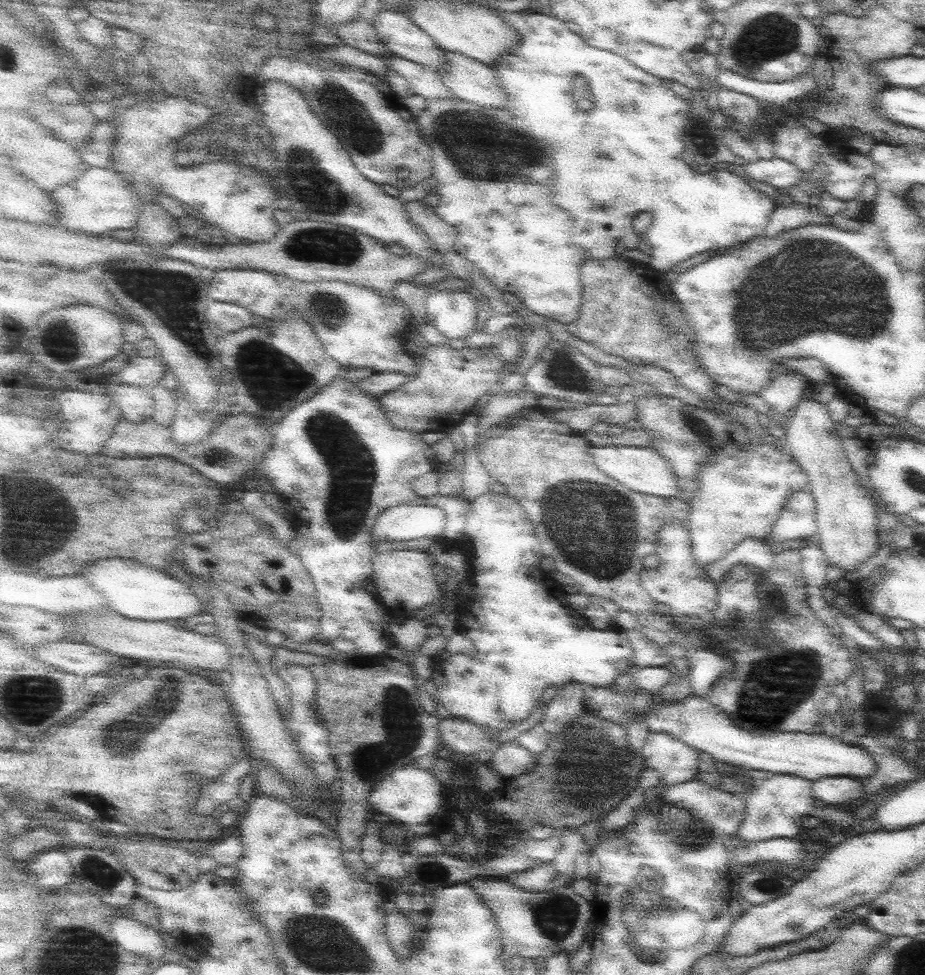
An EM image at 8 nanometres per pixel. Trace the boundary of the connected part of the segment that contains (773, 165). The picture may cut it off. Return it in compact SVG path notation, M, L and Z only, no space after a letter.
M774 156L771 159L758 159L756 162L744 164L742 170L750 180L766 182L771 187L779 190L801 183L801 179L807 177L790 162Z

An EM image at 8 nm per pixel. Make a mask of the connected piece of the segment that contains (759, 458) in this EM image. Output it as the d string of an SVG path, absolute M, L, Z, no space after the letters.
M731 439L702 466L698 477L700 488L690 502L689 523L693 556L704 568L723 560L742 540L767 539L786 497L811 486L806 470L791 453L764 442L738 446Z

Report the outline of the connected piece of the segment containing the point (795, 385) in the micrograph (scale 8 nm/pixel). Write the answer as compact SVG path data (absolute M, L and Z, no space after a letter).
M797 371L778 374L773 377L768 387L761 392L762 398L768 402L774 412L787 414L797 408L800 401L816 386L808 377Z

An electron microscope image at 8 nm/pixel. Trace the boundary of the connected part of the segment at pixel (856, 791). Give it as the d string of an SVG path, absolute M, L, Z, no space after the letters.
M831 776L813 784L813 798L828 804L848 803L864 797L864 782L846 776Z

